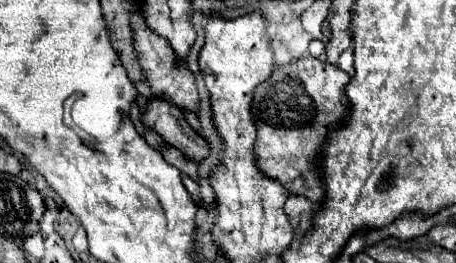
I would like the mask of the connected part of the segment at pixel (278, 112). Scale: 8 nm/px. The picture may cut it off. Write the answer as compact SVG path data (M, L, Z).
M309 56L285 66L275 66L273 76L255 90L253 116L257 124L257 164L269 178L279 180L291 194L301 194L313 202L325 198L317 154L327 136L345 122L345 116L351 114L351 104L345 96L349 80L347 72Z

